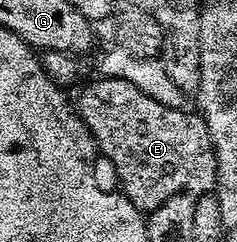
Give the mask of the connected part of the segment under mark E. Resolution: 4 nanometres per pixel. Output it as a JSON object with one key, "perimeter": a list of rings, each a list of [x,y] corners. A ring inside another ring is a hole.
{"perimeter":[[[97,77],[96,82],[89,81],[80,99],[76,102],[74,117],[84,131],[84,142],[92,145],[96,154],[101,154],[108,161],[108,170],[112,173],[115,193],[119,194],[128,207],[137,212],[151,209],[168,194],[181,185],[183,178],[188,182],[207,183],[210,178],[211,158],[208,144],[199,129],[196,130],[171,106],[158,104],[130,84],[130,80],[121,78]]]}

